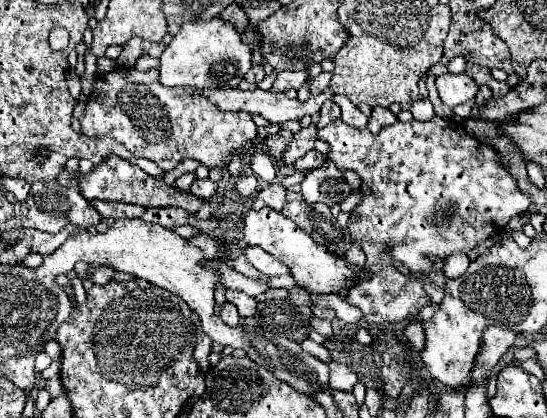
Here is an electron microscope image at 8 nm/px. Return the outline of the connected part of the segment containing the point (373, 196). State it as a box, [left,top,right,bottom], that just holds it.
[317,116,531,326]

